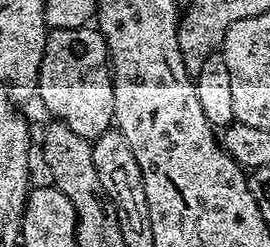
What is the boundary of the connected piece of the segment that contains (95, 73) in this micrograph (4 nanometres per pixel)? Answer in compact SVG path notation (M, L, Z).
M96 27L55 28L46 35L43 62L35 91L54 120L61 120L79 138L90 142L114 127L115 90L109 66L109 51Z

